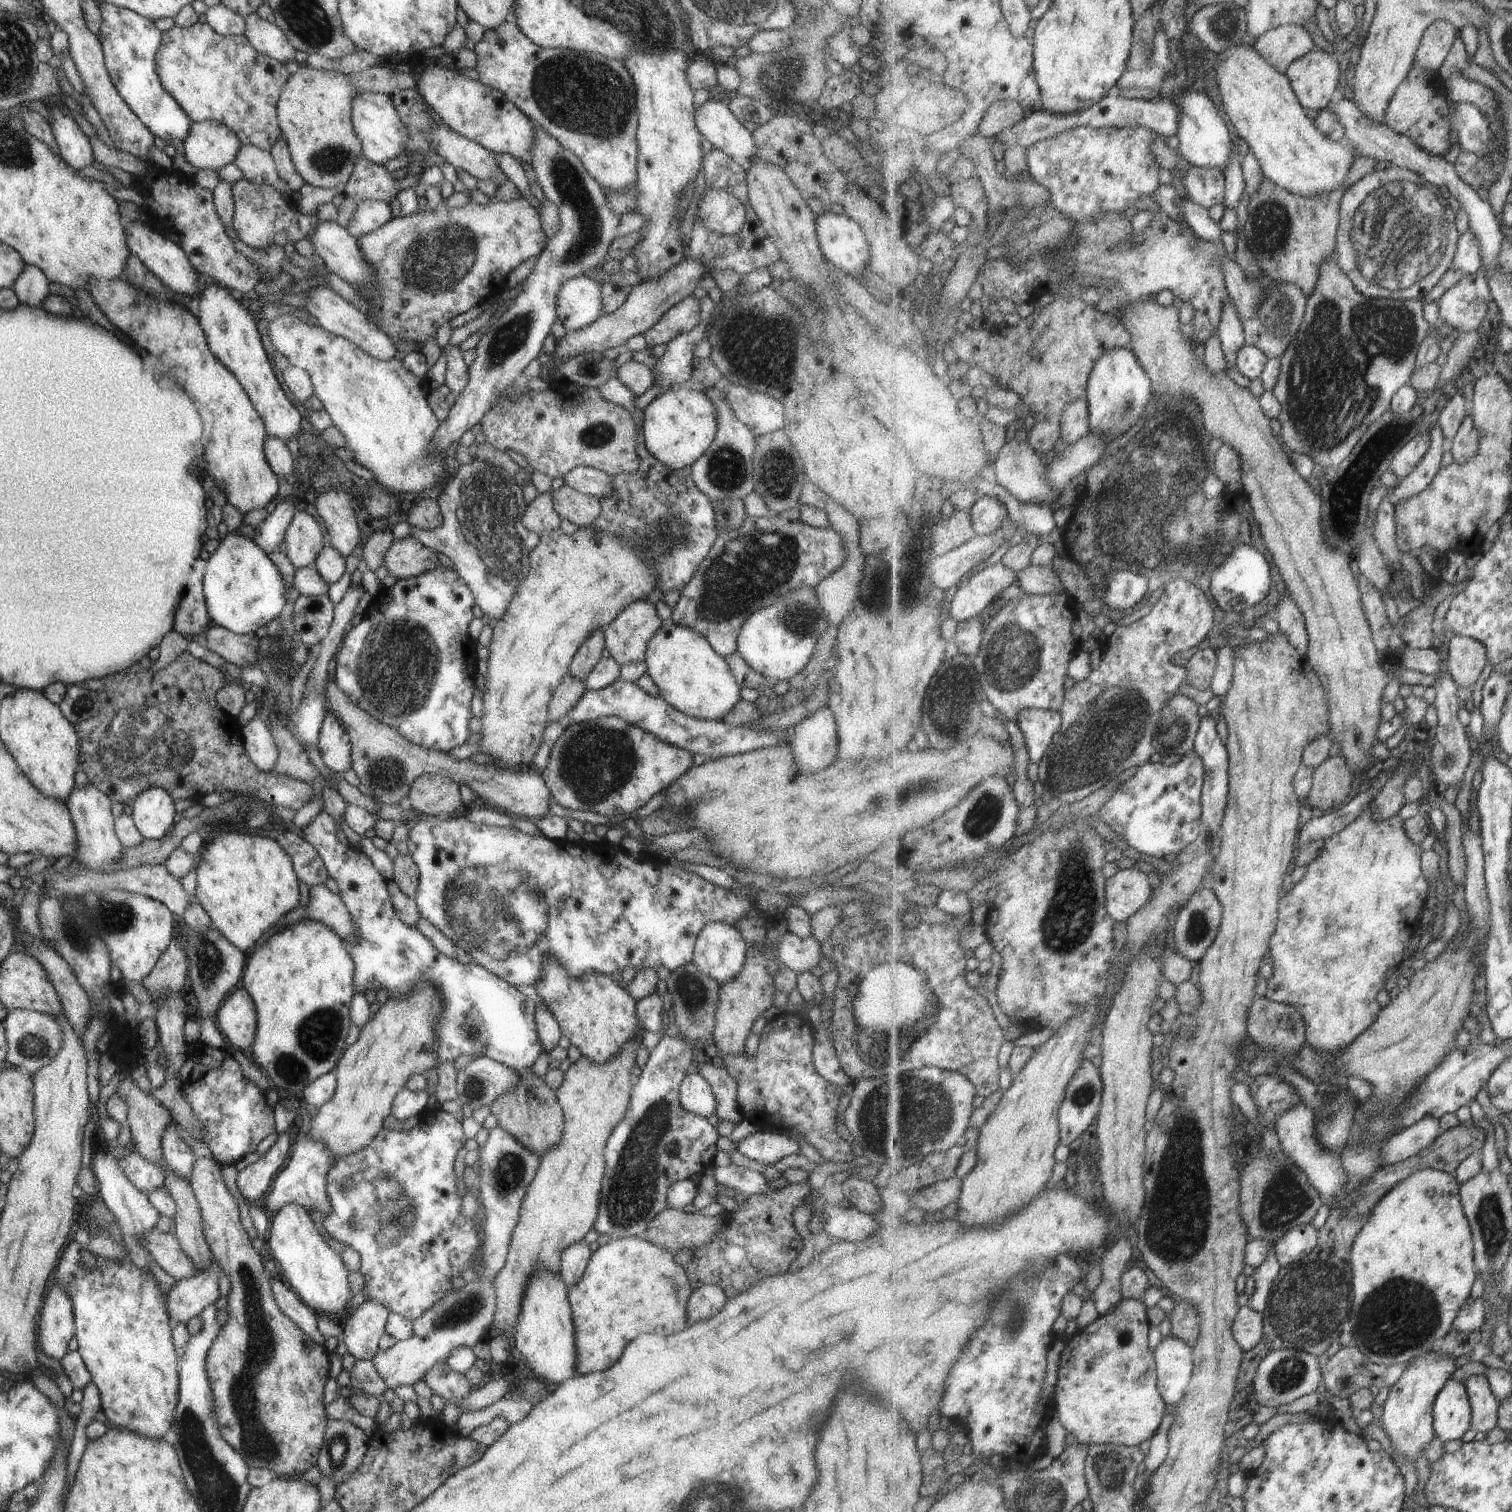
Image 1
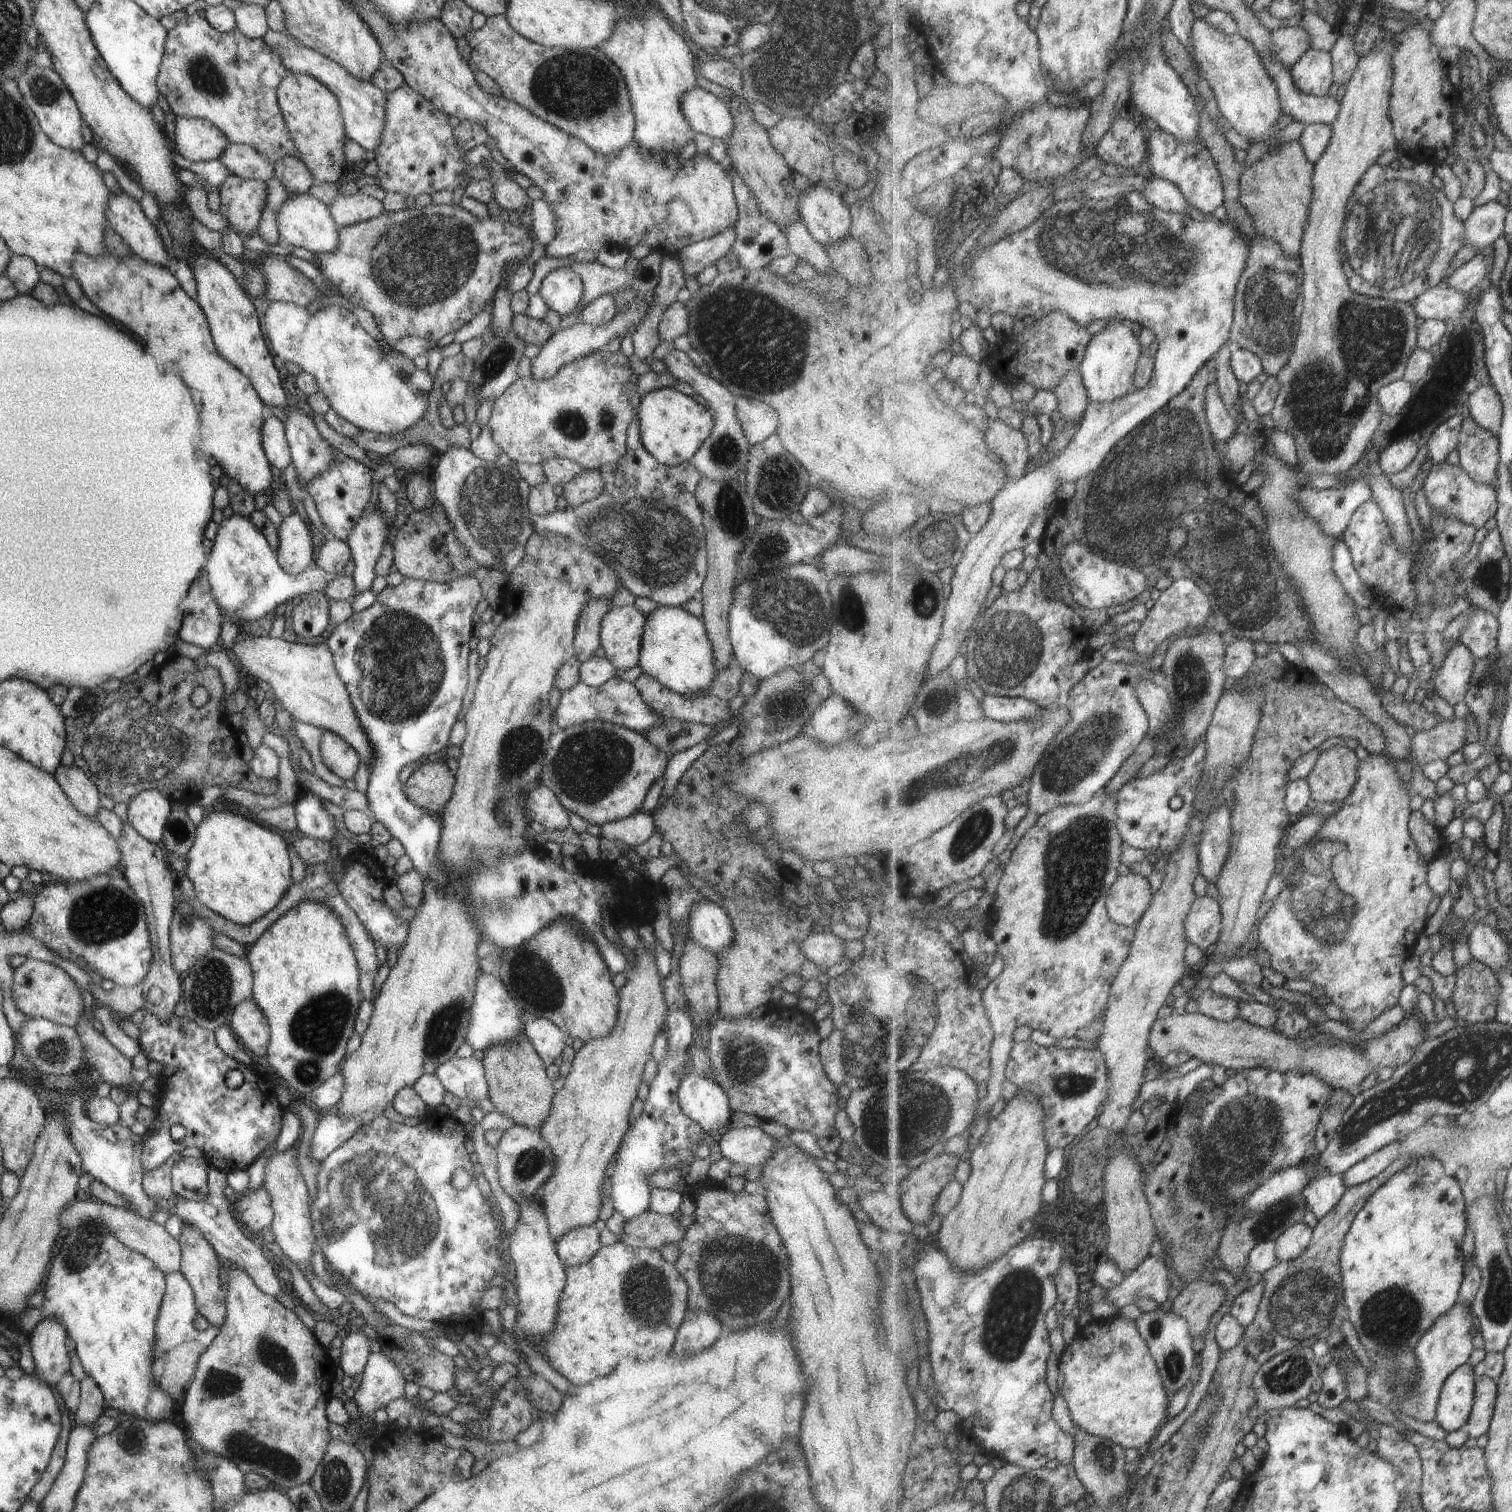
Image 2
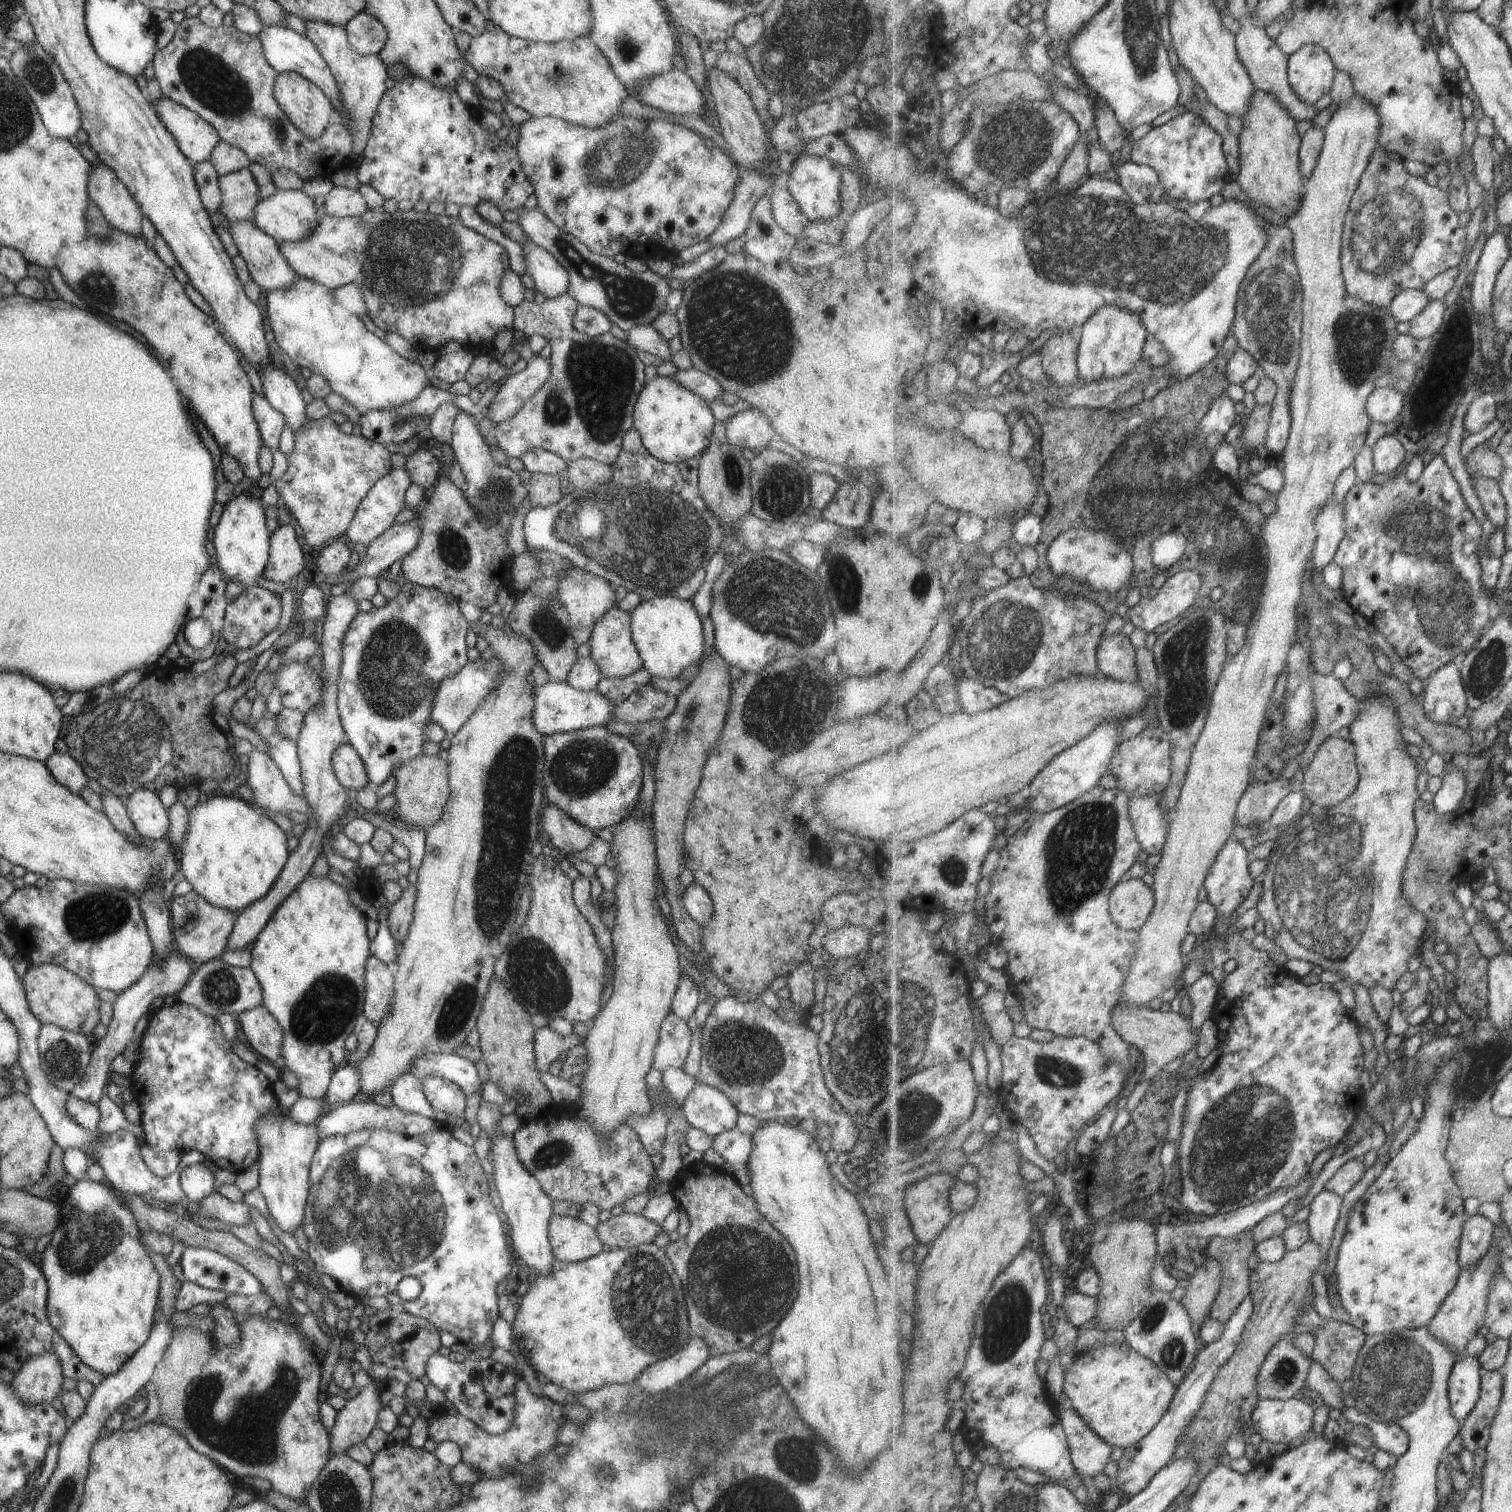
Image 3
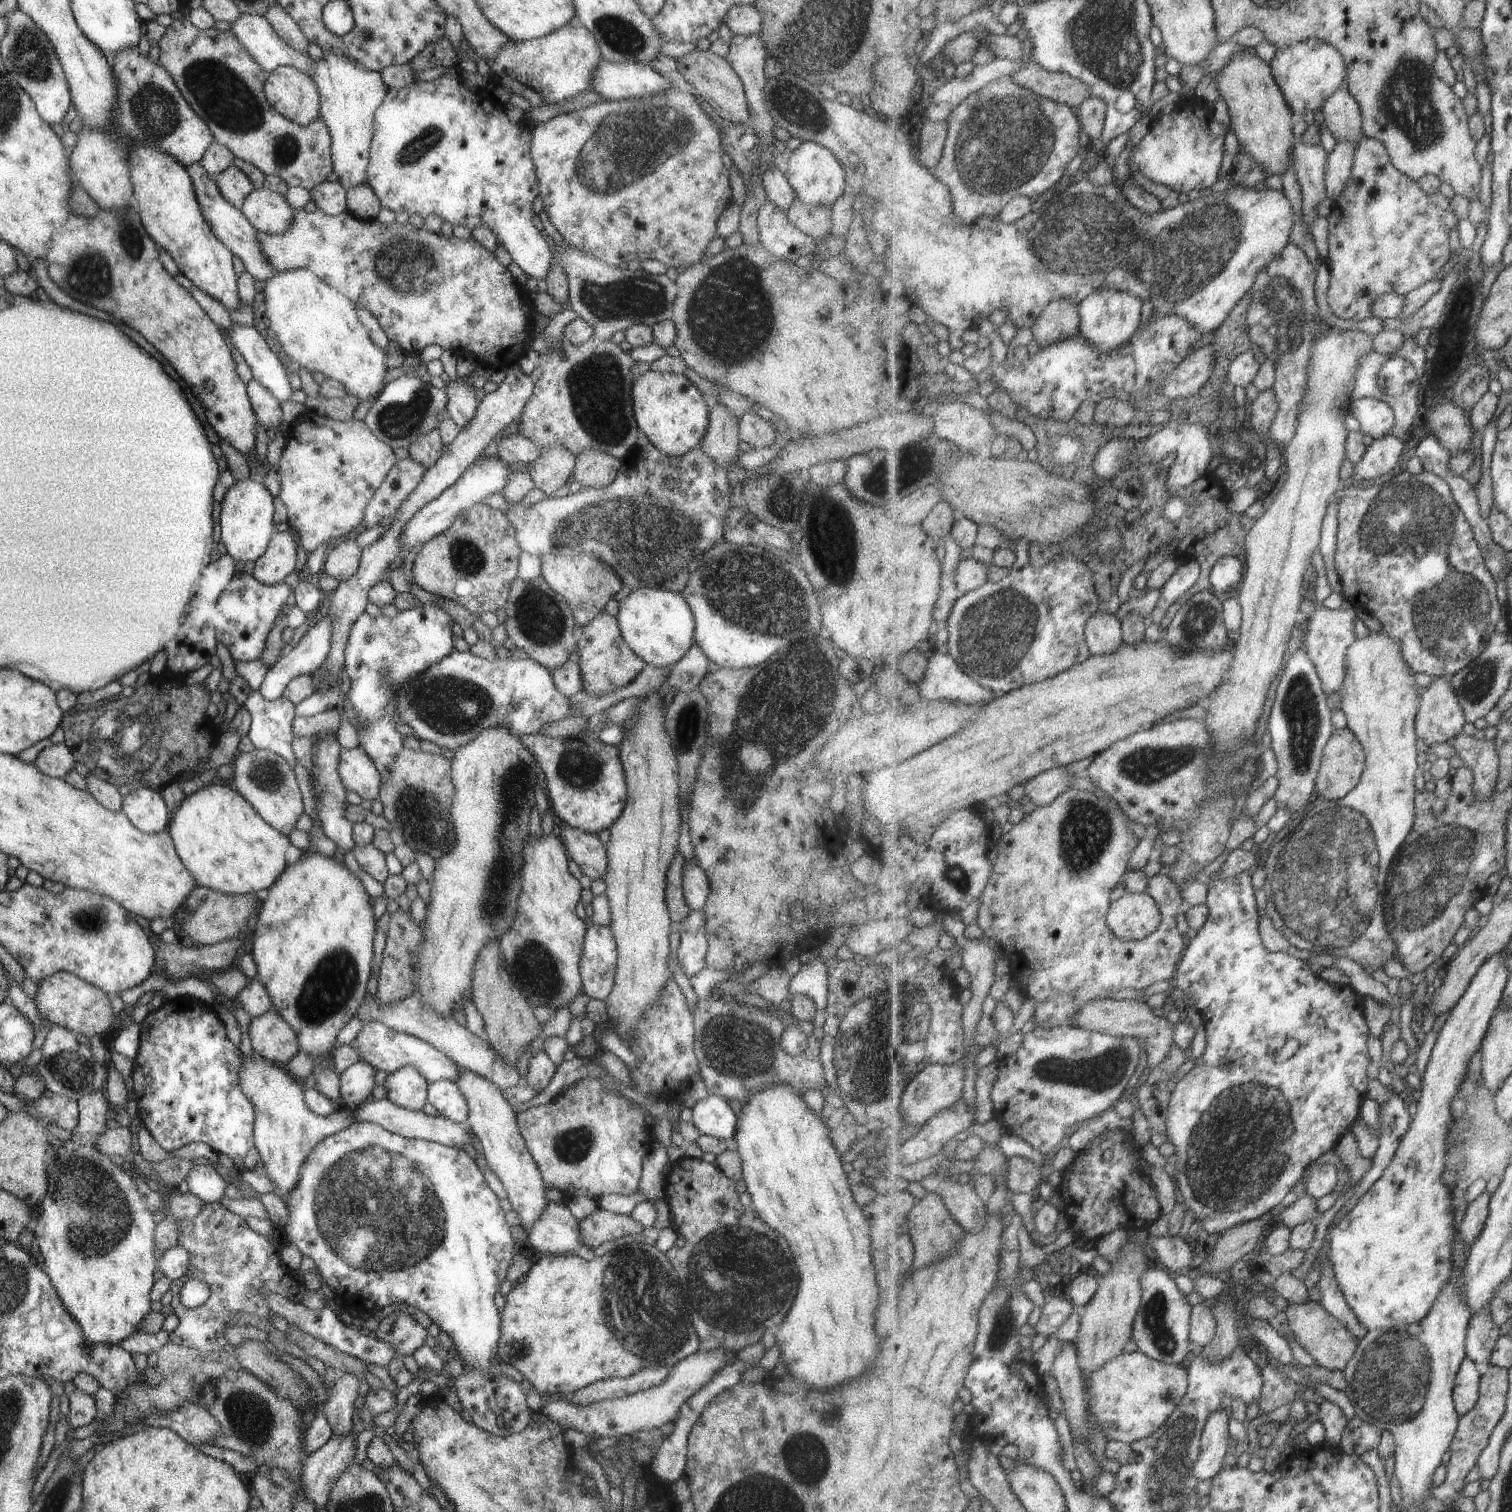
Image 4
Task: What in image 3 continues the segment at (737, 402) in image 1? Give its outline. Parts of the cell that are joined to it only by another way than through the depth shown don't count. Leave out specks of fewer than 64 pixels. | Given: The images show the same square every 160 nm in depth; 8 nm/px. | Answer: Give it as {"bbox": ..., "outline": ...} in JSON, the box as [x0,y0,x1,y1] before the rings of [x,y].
{"bbox":[724,406,774,452],"outline":[[[753,406],[738,411],[724,426],[727,442],[737,445],[741,449],[747,447],[753,452],[765,447],[774,434],[764,412]]]}

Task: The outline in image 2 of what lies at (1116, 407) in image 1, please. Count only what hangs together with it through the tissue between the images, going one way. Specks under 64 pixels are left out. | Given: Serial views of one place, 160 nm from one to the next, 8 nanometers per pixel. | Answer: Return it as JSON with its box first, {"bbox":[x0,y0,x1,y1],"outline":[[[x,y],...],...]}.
{"bbox":[1080,319,1144,403],"outline":[[[1129,319],[1111,321],[1104,329],[1095,334],[1083,357],[1080,373],[1091,402],[1106,403],[1123,398],[1136,390],[1134,383],[1139,359],[1144,354],[1140,343],[1143,326]]]}

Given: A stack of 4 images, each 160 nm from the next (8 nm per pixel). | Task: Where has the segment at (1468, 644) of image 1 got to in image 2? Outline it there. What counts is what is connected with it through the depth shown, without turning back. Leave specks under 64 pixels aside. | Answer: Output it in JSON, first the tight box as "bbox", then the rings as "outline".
{"bbox":[1431,642,1475,706],"outline":[[[1458,642],[1450,649],[1438,673],[1431,678],[1434,692],[1451,706],[1464,702],[1473,678],[1475,657],[1467,645]]]}

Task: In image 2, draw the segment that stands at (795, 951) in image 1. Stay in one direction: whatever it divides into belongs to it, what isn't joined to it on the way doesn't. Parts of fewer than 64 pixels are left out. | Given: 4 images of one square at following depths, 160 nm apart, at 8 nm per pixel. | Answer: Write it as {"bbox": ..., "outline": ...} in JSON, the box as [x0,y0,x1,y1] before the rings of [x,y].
{"bbox":[800,931,844,970],"outline":[[[831,931],[823,933],[810,933],[800,943],[802,953],[821,970],[838,964],[844,958],[843,940],[835,936]]]}

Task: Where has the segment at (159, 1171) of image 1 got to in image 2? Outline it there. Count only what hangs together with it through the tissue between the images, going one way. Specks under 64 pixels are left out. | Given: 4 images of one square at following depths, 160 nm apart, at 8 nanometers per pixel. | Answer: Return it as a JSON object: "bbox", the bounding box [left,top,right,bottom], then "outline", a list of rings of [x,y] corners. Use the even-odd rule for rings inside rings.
{"bbox":[137,1013,284,1174],"outline":[[[144,1013],[143,1020],[141,1020],[141,1024],[139,1024],[138,1029],[139,1036],[137,1042],[142,1054],[144,1054],[148,1060],[153,1060],[153,1062],[161,1062],[162,1064],[161,1074],[158,1077],[154,1078],[160,1083],[160,1092],[157,1095],[144,1096],[147,1103],[151,1101],[153,1103],[158,1102],[158,1105],[156,1106],[155,1118],[157,1117],[160,1123],[158,1132],[148,1137],[147,1140],[145,1140],[142,1144],[140,1165],[144,1170],[143,1173],[150,1171],[156,1166],[159,1166],[159,1164],[161,1164],[170,1154],[179,1153],[185,1147],[195,1147],[196,1149],[199,1149],[202,1152],[203,1158],[205,1158],[209,1167],[213,1167],[217,1170],[223,1171],[225,1174],[233,1171],[242,1171],[243,1169],[247,1168],[261,1153],[265,1153],[271,1148],[278,1132],[280,1131],[284,1109],[279,1105],[277,1099],[275,1099],[273,1086],[269,1083],[269,1080],[264,1075],[261,1076],[253,1071],[251,1068],[242,1065],[240,1062],[233,1060],[233,1058],[225,1056],[225,1054],[223,1054],[223,1052],[221,1052],[221,1049],[217,1046],[214,1037],[214,1031],[210,1031],[201,1028],[200,1026],[197,1026],[197,1024],[195,1024],[192,1020],[189,1020],[185,1016],[178,1017],[173,1014],[168,1018],[168,1021],[164,1023],[161,1022],[155,1015],[152,1015],[151,1013]],[[181,1026],[185,1028],[183,1032],[181,1032],[181,1030],[179,1029],[181,1028]],[[231,1069],[239,1070],[244,1078],[242,1080],[242,1084],[234,1089],[229,1089],[224,1083],[225,1074],[227,1074],[227,1072],[229,1072],[229,1070]],[[174,1124],[179,1124],[179,1126],[183,1126],[183,1128],[185,1129],[185,1136],[183,1140],[181,1140],[181,1142],[174,1142],[169,1135],[169,1128],[171,1128],[171,1126],[173,1126]]]}

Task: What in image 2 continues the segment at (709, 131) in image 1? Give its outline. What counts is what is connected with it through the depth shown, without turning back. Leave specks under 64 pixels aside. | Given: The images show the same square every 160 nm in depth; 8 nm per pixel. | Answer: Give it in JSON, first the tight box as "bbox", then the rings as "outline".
{"bbox":[680,85,733,140],"outline":[[[695,85],[680,98],[680,111],[694,133],[724,140],[733,130],[733,119],[723,99]]]}

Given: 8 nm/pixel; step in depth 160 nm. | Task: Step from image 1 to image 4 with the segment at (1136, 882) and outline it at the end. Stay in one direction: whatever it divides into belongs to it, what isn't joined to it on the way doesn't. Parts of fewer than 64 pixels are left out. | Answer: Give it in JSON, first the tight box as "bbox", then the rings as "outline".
{"bbox":[1106,892,1163,941],"outline":[[[1147,892],[1126,893],[1112,902],[1106,921],[1124,941],[1138,941],[1154,933],[1162,923],[1163,911]]]}

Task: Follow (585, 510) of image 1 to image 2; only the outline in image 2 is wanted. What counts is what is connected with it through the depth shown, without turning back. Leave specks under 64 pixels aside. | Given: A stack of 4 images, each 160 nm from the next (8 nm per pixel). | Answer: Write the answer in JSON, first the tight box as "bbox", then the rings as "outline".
{"bbox":[562,469,603,507],"outline":[[[583,469],[571,480],[562,484],[562,496],[567,505],[576,507],[595,498],[603,488],[603,479],[598,469]]]}

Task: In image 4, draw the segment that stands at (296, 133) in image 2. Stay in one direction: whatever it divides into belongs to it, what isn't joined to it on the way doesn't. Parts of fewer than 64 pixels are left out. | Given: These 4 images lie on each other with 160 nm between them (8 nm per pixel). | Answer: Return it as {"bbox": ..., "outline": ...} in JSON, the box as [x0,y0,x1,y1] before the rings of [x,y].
{"bbox":[263,65,319,126],"outline":[[[281,65],[267,73],[263,83],[267,102],[283,118],[305,126],[318,116],[319,97],[310,75],[289,65]]]}

